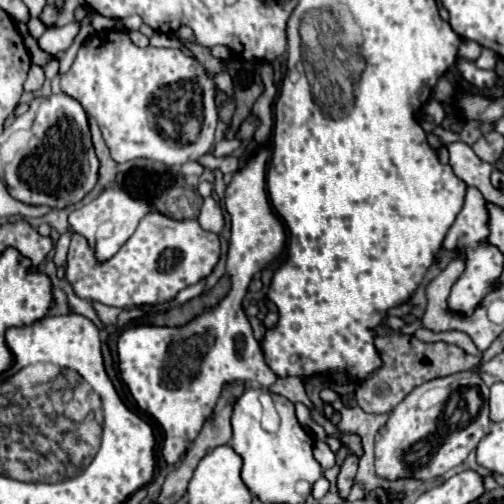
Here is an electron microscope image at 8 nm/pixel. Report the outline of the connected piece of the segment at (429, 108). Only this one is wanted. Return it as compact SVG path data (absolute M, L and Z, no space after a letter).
M432 99L424 108L424 111L426 115L430 116L433 118L434 122L436 125L440 126L443 119L445 118L445 110L443 108L443 105Z

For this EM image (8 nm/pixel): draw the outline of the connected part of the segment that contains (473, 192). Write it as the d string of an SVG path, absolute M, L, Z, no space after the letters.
M468 188L466 192L466 202L460 214L456 216L454 224L450 226L446 238L444 238L444 248L446 250L456 250L458 246L470 246L480 240L488 238L488 208L486 200L480 194L478 188Z

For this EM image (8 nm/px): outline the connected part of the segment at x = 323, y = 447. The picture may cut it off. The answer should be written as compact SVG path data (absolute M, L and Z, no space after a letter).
M318 440L318 442L314 444L314 458L320 462L320 466L322 466L324 470L328 470L328 468L332 468L332 466L336 464L334 452L332 452L330 446L328 446L326 442L322 442L322 440Z

